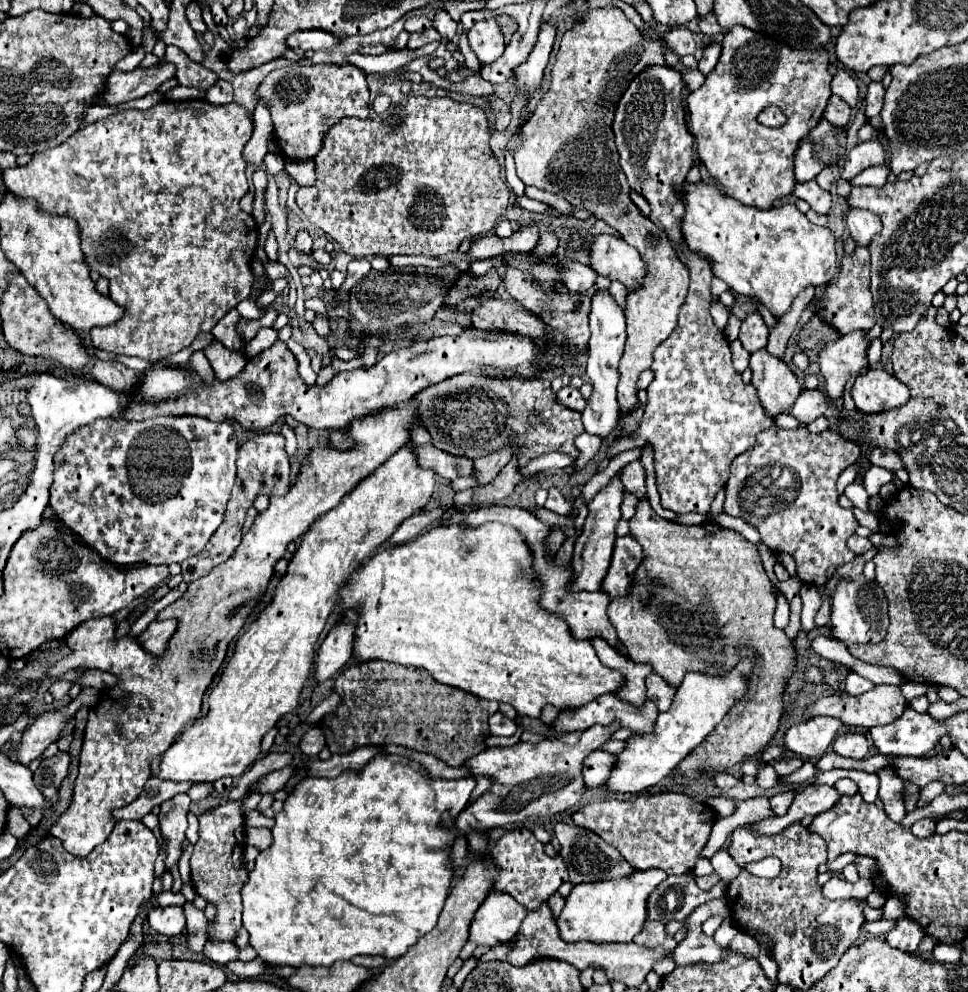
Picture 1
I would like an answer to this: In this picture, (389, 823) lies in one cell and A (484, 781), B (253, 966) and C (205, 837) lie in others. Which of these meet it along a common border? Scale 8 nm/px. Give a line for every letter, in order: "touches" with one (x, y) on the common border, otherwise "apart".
A: touches (472, 790)
B: touches (261, 958)
C: touches (241, 899)

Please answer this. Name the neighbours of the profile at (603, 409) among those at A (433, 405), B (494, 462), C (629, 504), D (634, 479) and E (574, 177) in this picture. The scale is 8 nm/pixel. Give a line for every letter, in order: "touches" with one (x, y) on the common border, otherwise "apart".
A: touches (582, 421)
B: apart
C: apart
D: apart
E: touches (620, 360)

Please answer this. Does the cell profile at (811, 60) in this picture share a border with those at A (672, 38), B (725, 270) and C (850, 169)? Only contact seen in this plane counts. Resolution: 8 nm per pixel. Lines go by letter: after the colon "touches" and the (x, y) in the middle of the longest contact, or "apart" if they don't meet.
A: apart
B: touches (740, 201)
C: apart

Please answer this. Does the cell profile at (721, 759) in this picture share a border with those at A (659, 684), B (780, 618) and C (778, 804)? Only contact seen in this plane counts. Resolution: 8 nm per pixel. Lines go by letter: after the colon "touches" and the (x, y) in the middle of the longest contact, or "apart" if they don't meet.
A: touches (663, 679)
B: touches (773, 616)
C: apart

